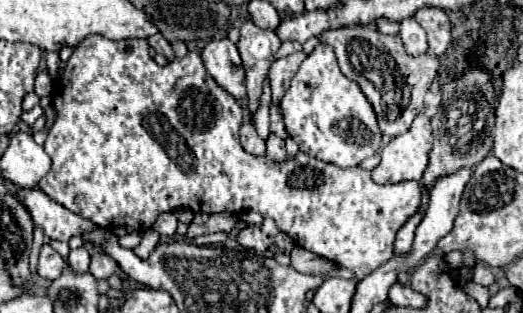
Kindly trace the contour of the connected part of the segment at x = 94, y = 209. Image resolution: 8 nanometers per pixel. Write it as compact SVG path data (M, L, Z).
M87 35L73 51L71 59L67 61L61 77L59 77L59 87L53 91L51 95L53 99L53 107L57 111L55 123L49 129L49 135L45 139L45 151L51 157L51 171L39 181L39 189L53 199L55 203L67 207L69 211L81 215L83 219L89 219L91 223L99 225L99 227L121 227L127 225L135 231L147 231L155 219L161 213L169 213L169 211L177 211L181 209L191 209L193 213L241 213L245 209L251 211L259 211L263 217L271 217L275 219L279 231L287 233L295 245L337 263L339 267L345 267L349 271L353 271L355 279L361 281L363 277L367 277L369 273L373 273L381 263L385 263L387 259L393 257L393 243L395 243L395 235L397 231L405 225L405 221L409 217L413 217L419 207L421 207L421 183L419 181L401 181L401 183L389 183L389 185L379 185L371 179L371 171L363 169L363 167L347 167L341 169L333 163L325 163L319 161L303 151L299 151L295 157L289 157L287 161L271 161L269 157L257 157L247 153L241 143L239 143L239 127L241 127L241 107L235 101L235 97L231 97L225 89L221 89L215 79L207 73L203 59L199 53L195 51L187 51L185 57L177 57L173 59L167 67L159 67L153 57L149 55L147 49L147 41L145 39L123 39L123 41L109 41L101 35Z

